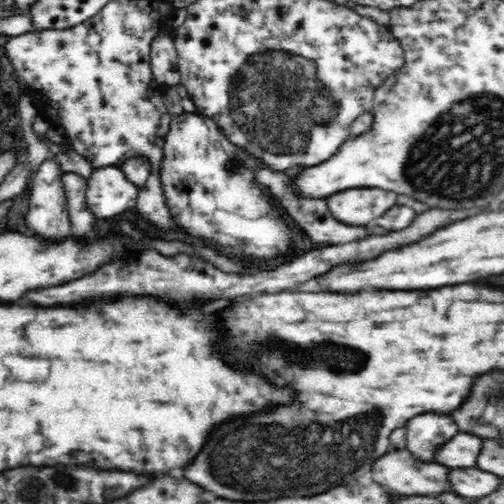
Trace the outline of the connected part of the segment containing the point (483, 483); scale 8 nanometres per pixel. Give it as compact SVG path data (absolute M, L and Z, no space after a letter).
M449 468L447 479L451 484L451 490L460 494L460 497L482 498L482 494L490 494L490 490L498 486L498 476L486 474L478 468Z

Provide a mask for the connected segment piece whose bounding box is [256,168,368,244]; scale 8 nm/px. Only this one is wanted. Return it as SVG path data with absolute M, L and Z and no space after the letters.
M270 168L266 170L258 170L256 172L256 181L260 184L264 184L266 188L274 190L274 198L278 198L280 206L284 206L284 210L294 218L294 222L298 222L298 228L302 228L302 232L306 232L306 236L312 240L312 242L318 242L318 244L344 244L344 242L354 242L354 240L362 240L368 236L366 232L366 226L348 226L348 224L342 224L338 222L328 206L326 206L326 200L322 198L302 198L302 196L294 196L292 190L290 190L290 182L292 178L286 176L284 172L270 172Z

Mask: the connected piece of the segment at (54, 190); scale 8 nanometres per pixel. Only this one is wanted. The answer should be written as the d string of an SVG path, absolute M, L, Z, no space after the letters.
M53 156L38 166L34 179L30 181L32 192L29 192L29 209L25 215L25 224L30 230L34 230L36 236L50 240L50 242L62 242L71 234L66 195L61 181L63 173L56 156Z

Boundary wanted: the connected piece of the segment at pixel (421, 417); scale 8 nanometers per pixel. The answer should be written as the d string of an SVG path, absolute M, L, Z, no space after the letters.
M434 412L418 414L412 420L408 420L405 446L414 459L418 457L420 461L436 463L435 450L458 434L458 431L452 416Z

